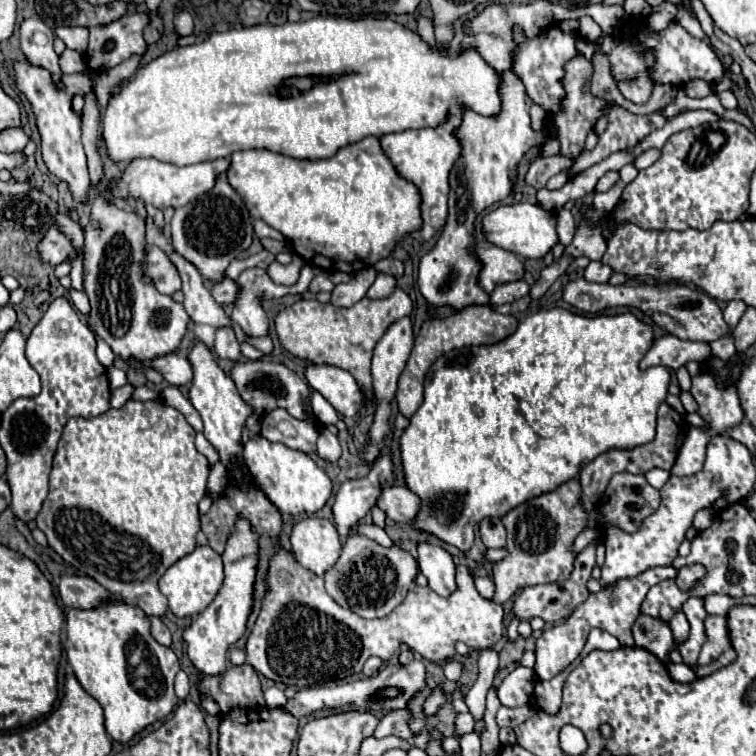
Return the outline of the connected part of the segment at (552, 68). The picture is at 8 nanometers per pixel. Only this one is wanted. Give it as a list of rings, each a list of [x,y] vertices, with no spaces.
[[[548,26],[542,34],[538,34],[532,40],[526,40],[520,32],[520,28],[514,28],[514,38],[516,38],[516,52],[514,52],[514,72],[520,76],[520,80],[526,86],[526,94],[532,102],[540,104],[546,112],[556,112],[558,102],[564,96],[564,90],[560,86],[560,74],[564,74],[564,62],[568,58],[578,56],[576,52],[576,36],[572,34],[562,34],[556,26]]]

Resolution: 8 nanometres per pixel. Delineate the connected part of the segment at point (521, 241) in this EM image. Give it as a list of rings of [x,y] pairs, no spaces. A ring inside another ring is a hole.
[[[518,202],[518,204],[508,204],[508,206],[498,206],[496,210],[488,212],[482,218],[482,232],[484,238],[508,252],[514,252],[522,258],[544,258],[546,252],[558,242],[556,234],[556,214],[544,210],[538,204],[528,204],[528,202]]]

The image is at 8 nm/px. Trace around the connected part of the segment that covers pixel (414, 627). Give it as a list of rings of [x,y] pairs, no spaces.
[[[282,546],[270,558],[270,570],[266,576],[266,584],[268,584],[268,592],[264,596],[260,614],[258,614],[254,628],[246,642],[246,662],[252,664],[266,678],[270,678],[274,682],[282,682],[286,686],[294,686],[294,688],[320,686],[320,684],[338,682],[348,676],[360,674],[362,664],[370,656],[378,656],[380,660],[388,662],[398,652],[400,644],[410,646],[410,650],[414,650],[416,654],[420,654],[426,660],[442,662],[442,660],[450,660],[456,656],[454,644],[458,640],[468,644],[472,650],[482,650],[482,648],[492,648],[502,636],[502,620],[504,620],[502,606],[494,604],[492,600],[486,600],[478,594],[478,590],[474,586],[474,576],[466,566],[456,566],[456,590],[450,596],[442,598],[442,596],[434,594],[434,590],[428,586],[424,586],[424,588],[414,586],[408,592],[408,596],[404,598],[404,602],[396,610],[392,610],[390,616],[372,618],[372,620],[360,618],[352,610],[344,610],[342,606],[338,606],[328,596],[328,592],[324,588],[324,580],[320,576],[312,574],[310,570],[304,570],[294,560],[292,552],[284,550]]]

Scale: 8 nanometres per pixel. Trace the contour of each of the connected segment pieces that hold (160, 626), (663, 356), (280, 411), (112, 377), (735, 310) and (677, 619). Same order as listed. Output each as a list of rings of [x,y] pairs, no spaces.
[[[150,618],[152,620],[152,636],[164,644],[164,646],[170,646],[172,644],[172,636],[170,636],[170,630],[164,626],[164,622],[160,618]]]
[[[666,334],[652,344],[652,348],[642,358],[640,368],[666,366],[666,368],[678,370],[686,362],[692,362],[692,360],[706,362],[710,358],[712,354],[710,354],[708,342],[690,342],[690,340],[680,340],[672,334]]]
[[[276,408],[272,412],[262,414],[262,432],[264,438],[270,442],[286,444],[288,448],[312,454],[316,452],[316,438],[318,426],[314,420],[298,420],[288,414],[284,408]]]
[[[114,366],[107,370],[107,376],[111,390],[120,388],[128,383],[126,372]]]
[[[732,300],[732,302],[728,302],[728,306],[724,308],[724,320],[726,320],[726,324],[730,326],[730,328],[736,328],[736,324],[740,322],[740,318],[742,318],[742,314],[746,312],[746,304],[744,302],[740,302],[740,300]]]
[[[680,612],[672,618],[670,622],[670,630],[672,630],[672,638],[674,638],[674,644],[682,644],[688,640],[688,634],[690,634],[690,626],[688,626],[688,620],[686,616]]]

